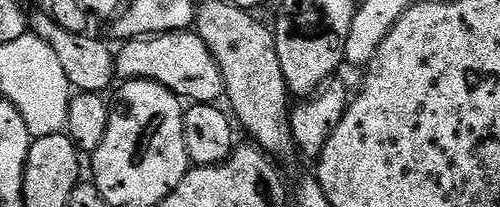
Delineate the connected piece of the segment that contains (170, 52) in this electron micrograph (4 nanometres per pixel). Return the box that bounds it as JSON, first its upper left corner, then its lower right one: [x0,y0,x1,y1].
[115,31,224,105]

